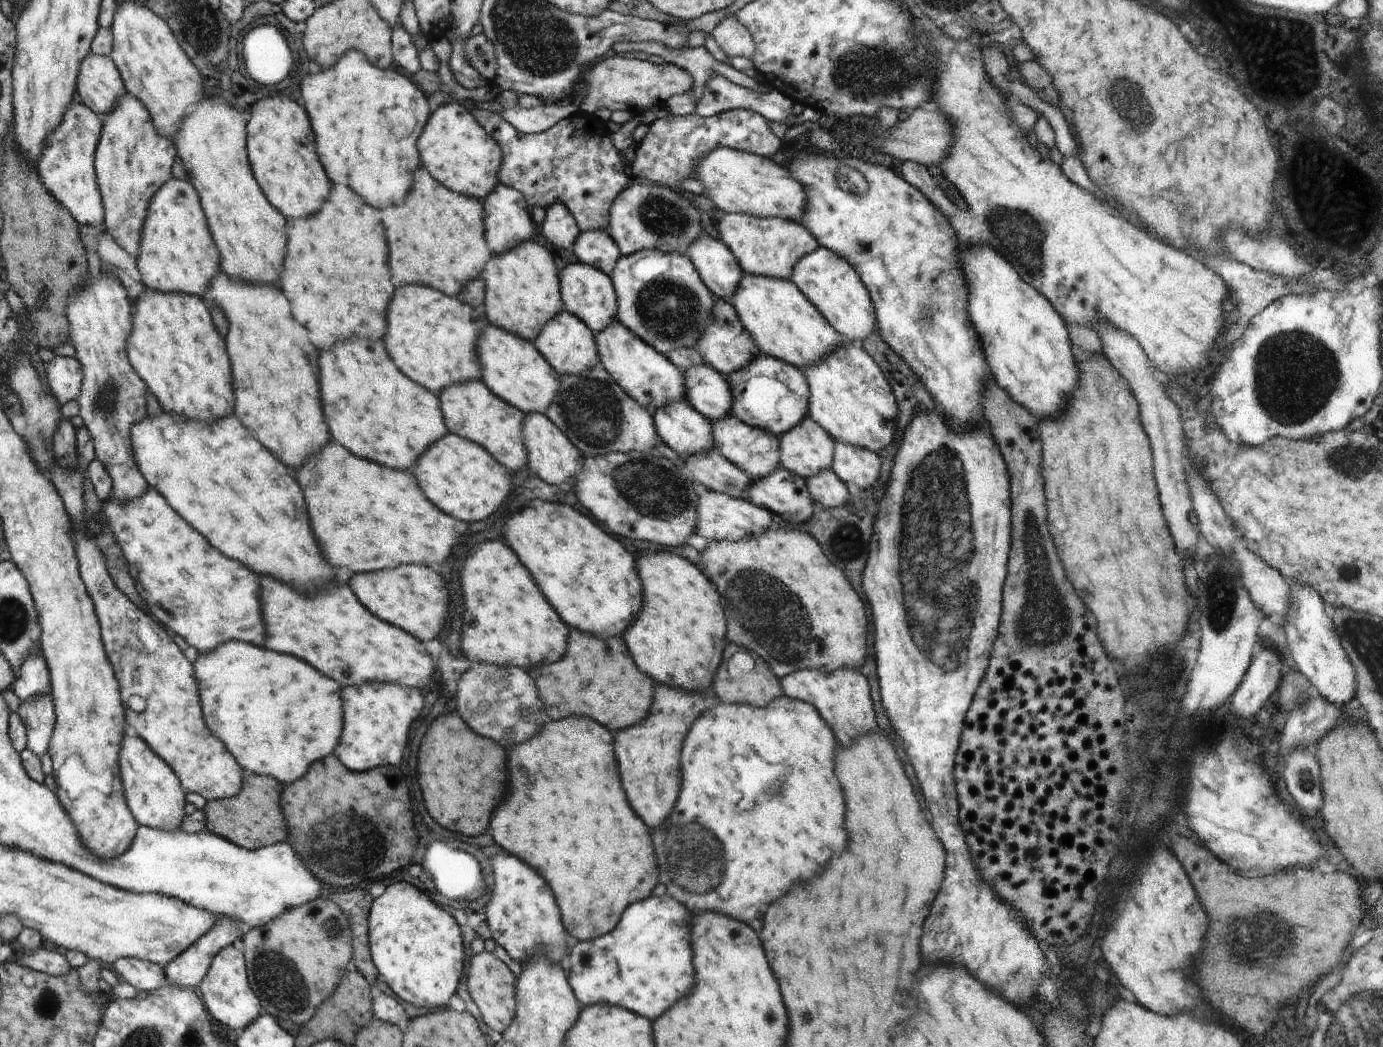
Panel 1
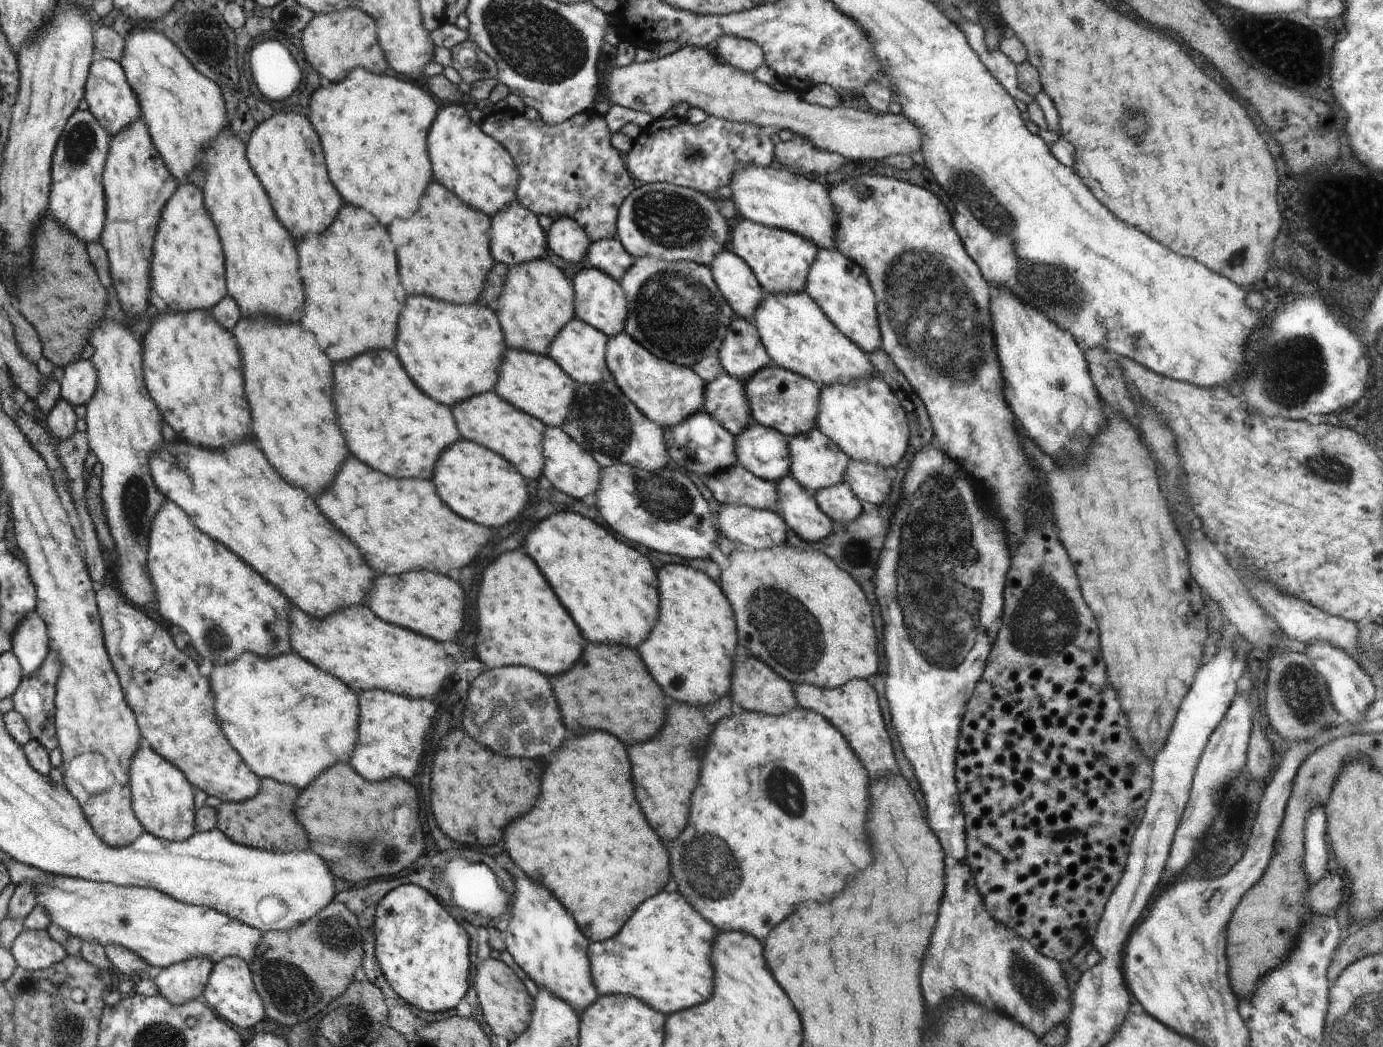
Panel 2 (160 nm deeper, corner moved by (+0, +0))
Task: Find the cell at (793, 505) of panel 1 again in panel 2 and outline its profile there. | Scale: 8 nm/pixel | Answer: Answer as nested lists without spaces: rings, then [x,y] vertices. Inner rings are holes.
[[[790,474],[777,482],[777,489],[779,490],[779,504],[776,512],[781,512],[787,526],[794,530],[802,540],[812,545],[826,540],[833,533],[833,521],[818,508],[814,494],[804,490]]]

